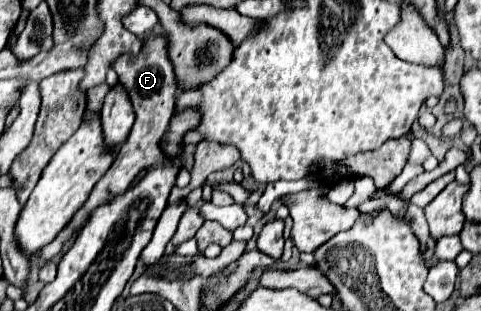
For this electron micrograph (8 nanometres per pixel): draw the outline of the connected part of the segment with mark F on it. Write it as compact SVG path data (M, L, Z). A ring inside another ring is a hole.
M151 32L149 38L143 42L143 50L137 58L121 58L121 62L117 62L117 66L113 66L113 70L119 74L121 84L125 86L131 104L135 108L135 124L133 130L127 138L127 142L121 146L121 150L117 152L111 168L107 170L107 174L95 184L95 188L91 190L87 202L79 208L79 212L71 218L71 222L57 234L57 238L53 242L49 242L47 246L43 246L37 252L37 258L43 262L49 262L55 254L59 254L65 246L67 240L71 240L91 218L91 212L97 206L109 204L115 196L123 194L129 188L129 182L135 178L135 174L149 166L149 164L165 164L169 162L169 158L165 158L165 152L161 150L161 138L169 126L169 120L173 116L173 102L175 102L175 94L177 94L177 82L173 78L173 66L169 66L169 58L165 58L165 38L163 34Z

